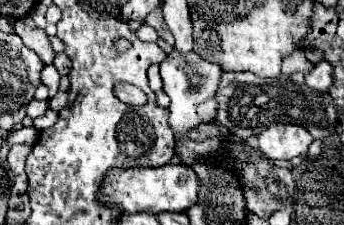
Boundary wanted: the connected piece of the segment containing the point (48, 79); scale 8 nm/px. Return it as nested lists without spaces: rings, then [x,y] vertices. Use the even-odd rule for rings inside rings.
[[[47,64],[47,66],[41,70],[41,82],[49,88],[49,100],[57,94],[59,80],[61,80],[61,74],[57,72],[57,68],[55,68],[53,64]]]

